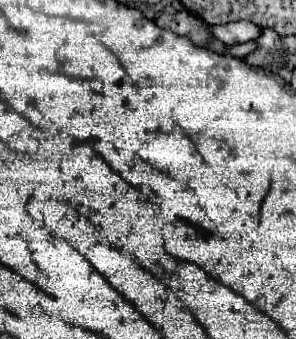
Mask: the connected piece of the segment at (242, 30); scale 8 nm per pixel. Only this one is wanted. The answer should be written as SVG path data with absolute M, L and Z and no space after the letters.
M232 22L232 24L222 24L222 26L208 26L208 30L214 38L224 42L226 46L232 46L232 44L254 40L262 28L254 26L252 22Z

